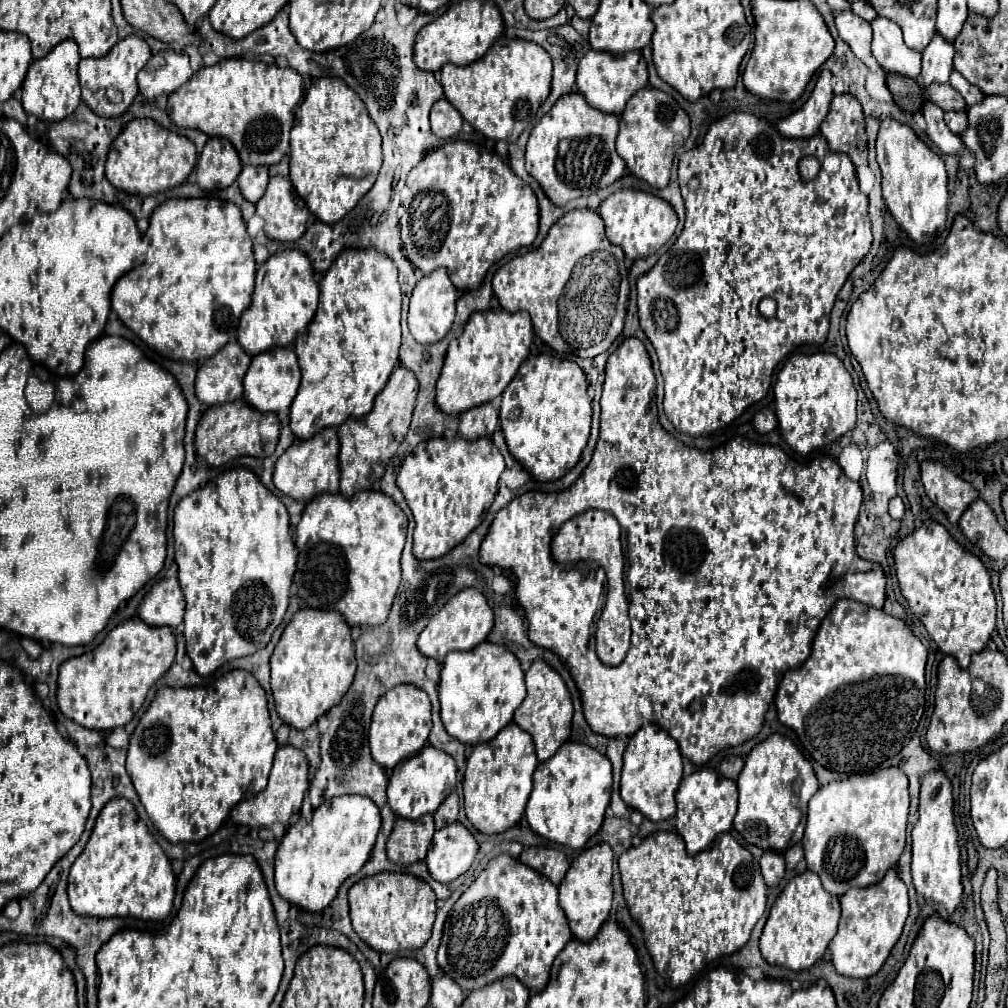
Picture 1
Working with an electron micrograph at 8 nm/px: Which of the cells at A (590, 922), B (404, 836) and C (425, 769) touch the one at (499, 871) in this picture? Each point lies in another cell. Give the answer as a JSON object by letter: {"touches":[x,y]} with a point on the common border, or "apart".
{"A":{"touches":[563,912]},"B":"apart","C":"apart"}

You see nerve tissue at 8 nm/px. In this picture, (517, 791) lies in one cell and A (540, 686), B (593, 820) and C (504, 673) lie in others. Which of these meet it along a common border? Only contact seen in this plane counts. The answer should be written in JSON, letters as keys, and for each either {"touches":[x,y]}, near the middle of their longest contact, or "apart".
{"A":{"touches":[531,738]},"B":{"touches":[532,784]},"C":{"touches":[495,736]}}

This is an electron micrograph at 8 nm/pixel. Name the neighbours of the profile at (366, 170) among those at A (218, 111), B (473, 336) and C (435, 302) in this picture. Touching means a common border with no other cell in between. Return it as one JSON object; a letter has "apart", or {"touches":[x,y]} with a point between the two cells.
{"A":{"touches":[293,124]},"B":"apart","C":"apart"}

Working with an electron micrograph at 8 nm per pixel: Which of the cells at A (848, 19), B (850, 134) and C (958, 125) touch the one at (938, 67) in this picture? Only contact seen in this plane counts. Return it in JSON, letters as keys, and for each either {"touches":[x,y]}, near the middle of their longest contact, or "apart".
{"A":"apart","B":"apart","C":"apart"}

